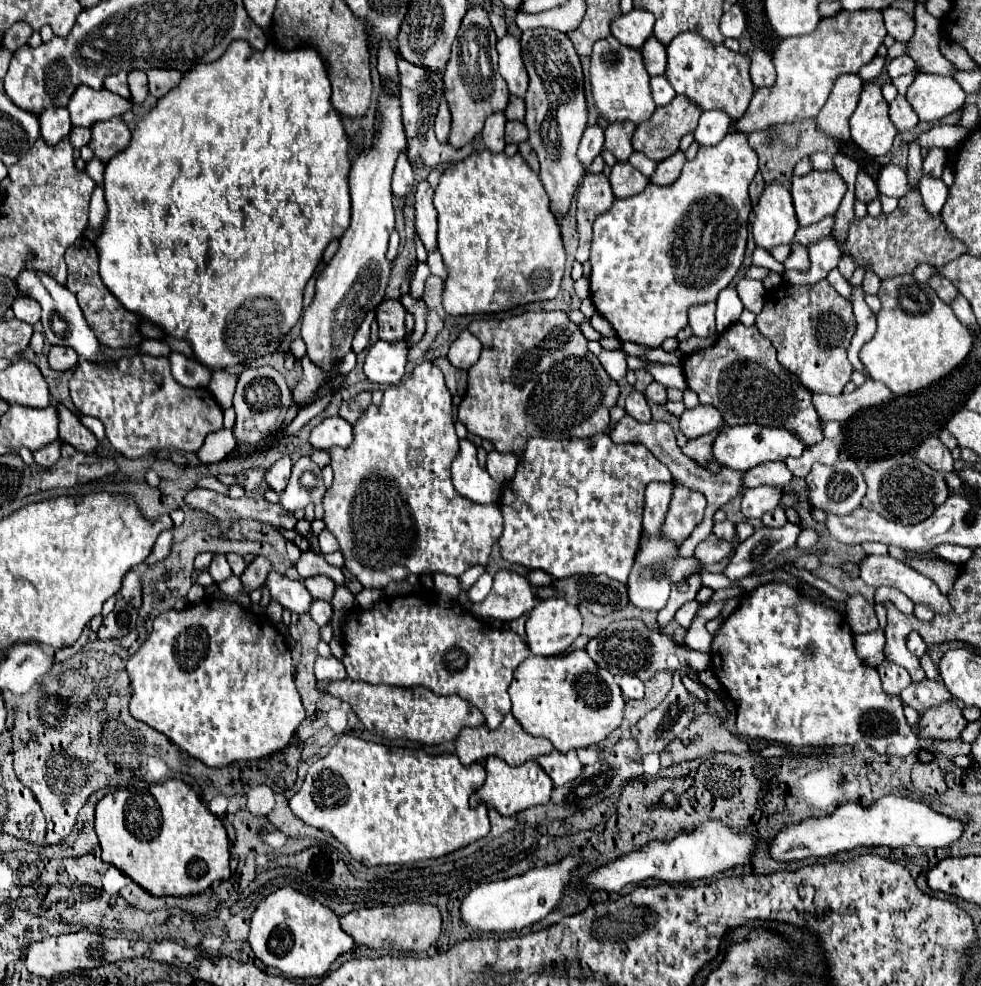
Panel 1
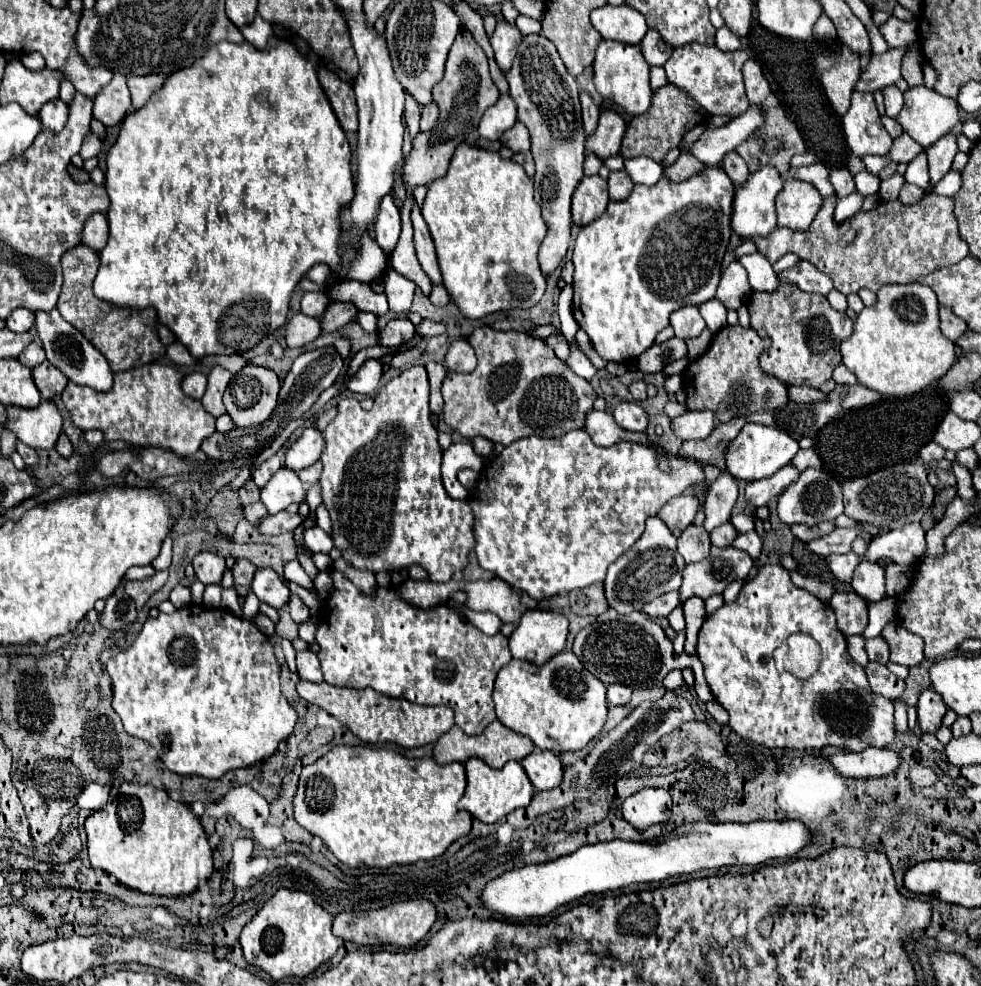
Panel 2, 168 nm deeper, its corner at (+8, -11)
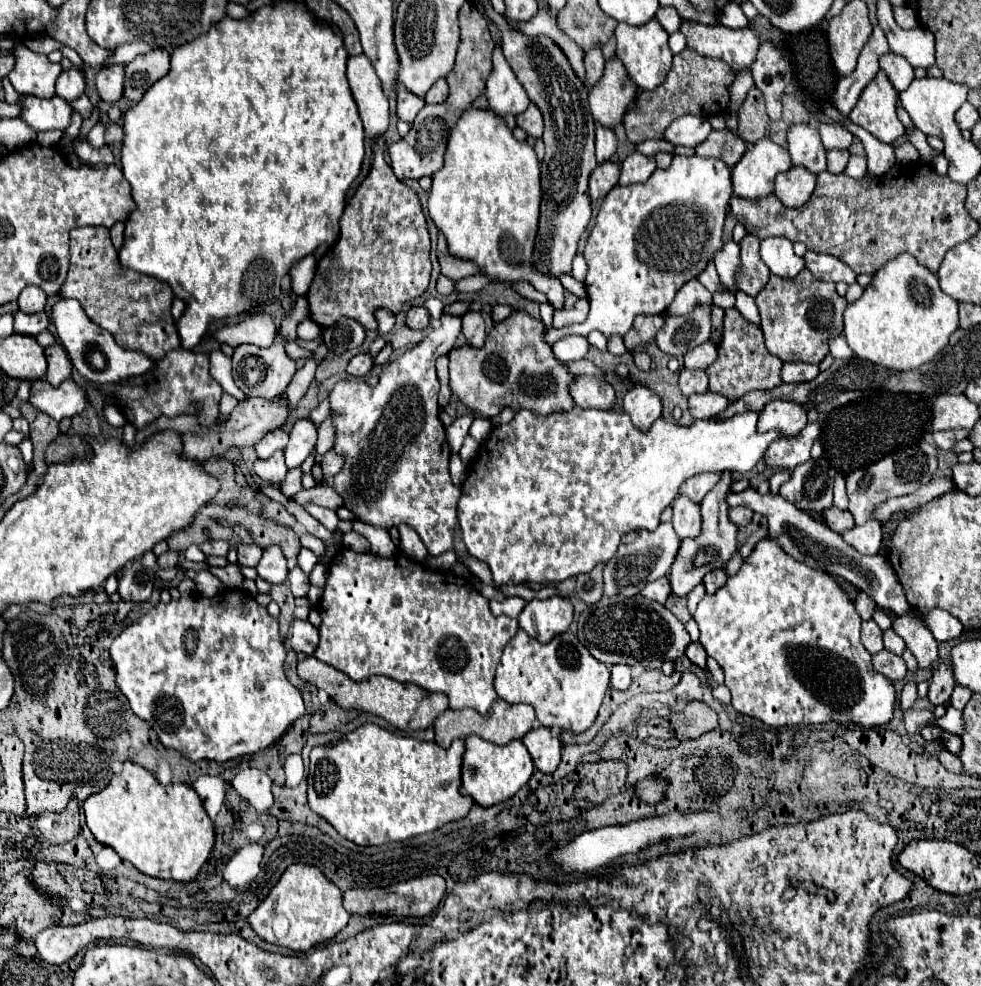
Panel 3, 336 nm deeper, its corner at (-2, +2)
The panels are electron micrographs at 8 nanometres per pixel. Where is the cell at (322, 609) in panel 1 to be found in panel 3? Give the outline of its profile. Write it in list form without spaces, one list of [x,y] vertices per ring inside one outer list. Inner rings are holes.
[[[296,565],[288,571],[288,585],[290,585],[290,591],[294,593],[294,597],[306,597],[310,581],[308,581],[308,575]]]

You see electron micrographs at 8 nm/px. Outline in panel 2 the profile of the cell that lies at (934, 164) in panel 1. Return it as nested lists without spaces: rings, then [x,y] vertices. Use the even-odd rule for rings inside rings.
[[[954,134],[942,136],[938,142],[934,142],[934,146],[930,146],[930,150],[926,150],[932,186],[938,184],[940,178],[950,170],[956,152],[958,152],[958,148],[956,148],[956,136]]]

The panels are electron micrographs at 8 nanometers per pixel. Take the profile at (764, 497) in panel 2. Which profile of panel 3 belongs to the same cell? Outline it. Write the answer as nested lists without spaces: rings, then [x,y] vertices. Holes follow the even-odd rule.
[[[820,421],[808,423],[796,437],[778,437],[768,447],[764,457],[766,465],[772,469],[794,469],[796,465],[810,459],[810,447],[820,435]]]

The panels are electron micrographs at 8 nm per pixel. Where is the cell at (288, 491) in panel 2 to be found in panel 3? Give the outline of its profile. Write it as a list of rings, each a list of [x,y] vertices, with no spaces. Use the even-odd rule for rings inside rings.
[[[274,453],[272,457],[268,459],[256,459],[254,463],[254,473],[264,479],[266,483],[270,485],[276,485],[276,483],[282,483],[284,481],[284,475],[286,475],[286,465],[284,465],[284,453]]]

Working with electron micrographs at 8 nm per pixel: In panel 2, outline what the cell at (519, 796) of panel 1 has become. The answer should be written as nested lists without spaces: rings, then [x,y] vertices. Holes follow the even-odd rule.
[[[470,758],[464,764],[464,768],[466,768],[468,786],[466,786],[466,794],[460,800],[460,810],[469,812],[474,818],[478,818],[486,824],[494,824],[500,818],[504,818],[506,814],[510,814],[512,810],[528,806],[530,798],[534,796],[534,786],[518,762],[508,762],[504,768],[494,770],[488,764],[484,764],[482,760]]]

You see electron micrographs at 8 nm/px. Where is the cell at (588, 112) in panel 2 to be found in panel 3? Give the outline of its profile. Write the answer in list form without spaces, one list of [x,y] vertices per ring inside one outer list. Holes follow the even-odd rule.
[[[594,45],[592,49],[588,49],[584,61],[586,61],[586,71],[588,71],[588,83],[590,83],[590,87],[594,87],[596,81],[602,77],[602,71],[604,71],[602,47]]]

